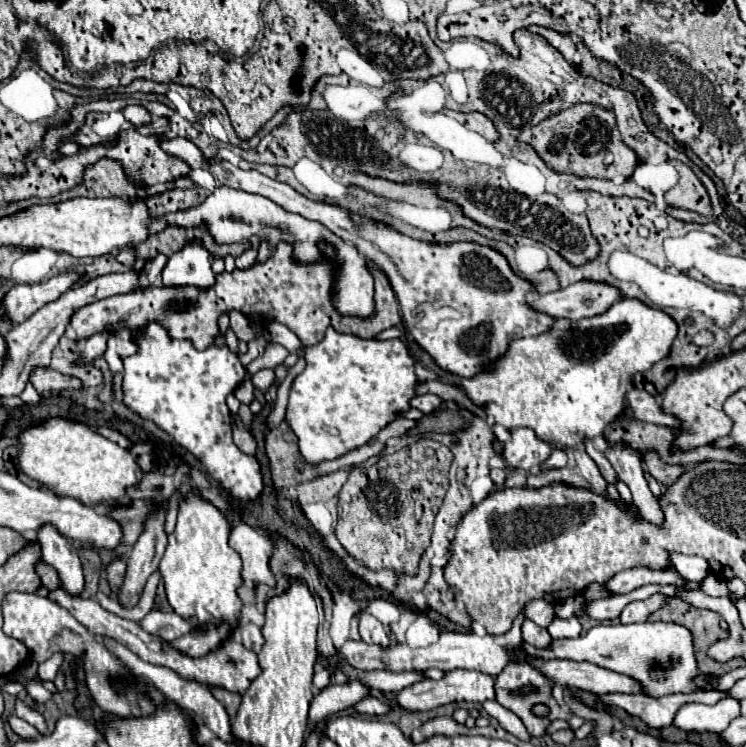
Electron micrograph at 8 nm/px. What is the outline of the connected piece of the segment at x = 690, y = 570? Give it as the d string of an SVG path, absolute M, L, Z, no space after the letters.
M674 552L674 556L670 556L674 568L678 570L678 574L682 574L688 580L694 578L706 578L708 576L708 568L710 564L706 564L706 560L702 560L700 556L678 556L678 552Z

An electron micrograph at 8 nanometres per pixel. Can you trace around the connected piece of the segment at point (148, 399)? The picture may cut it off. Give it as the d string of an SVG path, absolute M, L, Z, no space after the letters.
M146 324L146 328L142 328L142 336L132 336L132 342L138 346L138 352L130 358L122 358L122 392L126 408L138 414L140 418L154 422L158 428L168 432L178 446L194 454L206 468L208 476L212 476L234 500L256 500L264 488L260 464L254 456L240 452L232 442L232 420L226 406L226 396L232 394L234 388L244 380L244 368L240 364L238 354L232 352L228 346L216 346L214 342L206 350L196 350L190 340L172 340L166 328L162 328L162 324Z

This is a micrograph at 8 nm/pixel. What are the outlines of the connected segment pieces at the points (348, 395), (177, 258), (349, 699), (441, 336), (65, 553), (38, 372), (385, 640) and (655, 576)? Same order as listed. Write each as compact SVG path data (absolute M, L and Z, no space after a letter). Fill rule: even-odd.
M328 328L326 330L326 338L314 346L308 346L304 348L306 350L306 368L304 372L294 380L294 386L290 390L290 400L288 400L288 410L286 410L286 422L290 424L290 428L294 430L294 434L298 436L298 446L300 446L300 452L302 456L310 462L310 464L318 464L322 460L334 460L342 454L346 454L348 450L354 450L354 448L360 448L364 446L370 438L374 438L388 422L392 422L400 412L406 412L410 408L410 398L416 394L414 388L418 384L416 380L416 374L414 374L414 360L410 358L406 346L402 340L364 340L364 338L358 338L358 336L352 336L352 334L340 334L336 332L334 328Z
M190 242L184 250L176 252L168 258L162 270L164 286L196 286L196 288L212 288L214 272L210 268L210 254L204 250L200 242Z
M350 680L344 686L330 684L314 696L310 704L310 722L318 724L326 720L330 714L346 710L348 706L354 706L358 700L362 700L366 694L368 694L368 688L356 680Z
M186 138L166 140L162 142L162 150L172 156L178 156L190 168L210 170L214 178L218 178L220 184L224 186L266 196L274 200L276 204L280 204L284 210L300 214L306 220L316 220L324 224L330 232L340 236L342 240L354 244L356 250L364 254L374 266L378 266L390 280L390 286L394 288L394 294L400 304L406 332L446 372L472 378L480 370L484 370L484 366L488 366L490 360L496 360L498 356L506 354L508 344L514 338L542 334L554 322L554 318L528 308L526 298L532 292L532 284L518 278L508 266L506 258L488 246L468 244L468 242L438 246L438 244L428 244L428 242L408 238L392 228L386 228L374 222L356 222L346 210L324 204L324 202L308 200L306 196L290 188L288 184L270 180L268 176L256 170L244 172L226 160L218 164L206 162L202 158L202 152ZM426 308L434 308L434 310L452 308L456 314L440 320L436 328L422 328L420 320L424 318Z
M42 526L38 530L38 540L42 546L42 560L58 572L62 588L66 588L70 596L80 596L84 590L84 574L78 558L78 544L60 536L52 526Z
M36 368L30 374L30 382L34 384L34 388L44 394L50 394L52 390L62 390L62 388L82 388L82 382L78 378L68 378L64 374L58 374L54 370L44 370L44 368Z
M362 608L358 612L358 630L360 630L360 638L366 644L378 644L382 648L390 648L396 644L388 626L384 626L380 620L376 620L366 608Z
M632 568L632 570L624 570L618 576L612 576L604 588L610 596L620 596L620 594L628 594L640 586L646 584L674 584L678 582L678 574L674 568L666 568L666 570L648 570L648 568Z

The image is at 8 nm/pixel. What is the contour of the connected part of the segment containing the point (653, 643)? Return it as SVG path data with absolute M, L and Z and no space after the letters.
M640 622L640 624L594 626L592 630L588 630L588 634L584 634L576 640L554 640L548 650L534 648L526 642L524 642L524 650L532 656L540 656L546 660L568 658L568 660L576 660L576 662L592 662L600 668L630 676L632 680L636 680L640 684L640 688L642 688L640 694L650 696L650 698L662 698L668 694L690 694L690 692L702 690L700 686L694 684L694 676L698 676L698 664L696 664L692 634L684 626L672 624L672 622L668 622L668 624L664 624L664 622Z

